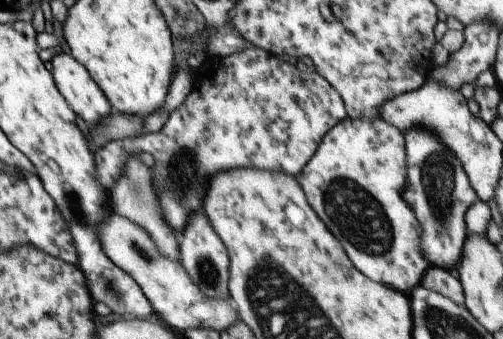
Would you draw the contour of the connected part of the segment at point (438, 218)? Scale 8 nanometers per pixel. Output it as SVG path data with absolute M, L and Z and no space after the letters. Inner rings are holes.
M413 127L405 132L407 157L407 186L404 199L413 209L422 228L421 248L432 266L445 270L456 267L469 235L466 229L466 210L479 199L461 161L433 131Z

